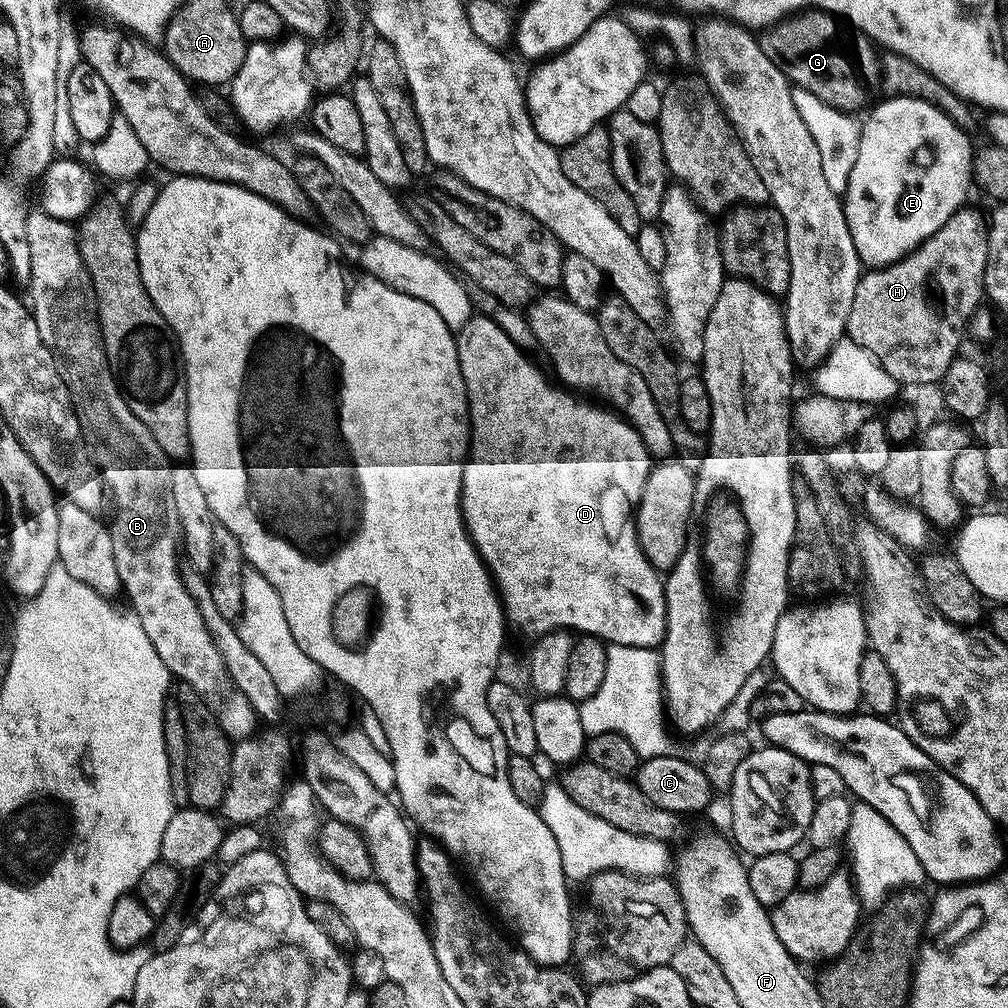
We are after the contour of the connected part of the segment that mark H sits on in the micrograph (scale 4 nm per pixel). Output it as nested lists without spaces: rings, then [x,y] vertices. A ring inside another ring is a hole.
[[[965,206],[959,208],[949,220],[933,236],[926,238],[914,249],[909,256],[902,257],[898,262],[887,264],[885,268],[874,268],[865,271],[860,277],[858,286],[854,290],[854,306],[850,306],[850,318],[848,319],[847,339],[858,342],[858,346],[866,346],[866,350],[873,352],[879,358],[880,364],[901,385],[904,384],[932,384],[939,385],[940,380],[950,370],[950,362],[955,360],[961,351],[960,339],[966,336],[966,329],[969,327],[972,316],[976,309],[981,307],[985,299],[984,275],[986,274],[986,258],[988,257],[988,220],[976,208]]]

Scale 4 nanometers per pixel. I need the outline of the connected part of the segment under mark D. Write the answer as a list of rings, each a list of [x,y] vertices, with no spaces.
[[[472,315],[466,322],[464,329],[456,336],[456,349],[458,350],[458,362],[460,363],[460,369],[462,370],[462,378],[464,379],[464,385],[466,386],[466,394],[468,395],[468,423],[470,425],[470,447],[468,450],[468,458],[464,461],[462,490],[460,491],[460,508],[464,512],[464,526],[468,529],[468,534],[472,537],[472,542],[475,544],[477,552],[479,552],[481,558],[484,559],[485,564],[488,565],[488,571],[491,572],[493,581],[499,591],[506,613],[507,623],[511,625],[511,627],[513,624],[514,627],[521,628],[526,635],[532,636],[531,638],[542,637],[556,629],[567,629],[576,634],[597,636],[598,639],[605,642],[638,642],[641,648],[659,649],[664,640],[664,632],[668,629],[668,594],[665,585],[662,583],[661,573],[646,558],[646,554],[640,545],[640,540],[636,536],[636,505],[640,503],[640,499],[644,493],[644,487],[648,481],[648,476],[651,474],[654,467],[653,457],[650,455],[648,447],[642,442],[638,430],[634,430],[634,426],[631,422],[611,407],[605,406],[603,403],[600,403],[601,405],[591,404],[590,401],[583,400],[583,398],[580,397],[583,395],[577,394],[575,391],[561,386],[555,379],[552,379],[553,381],[548,380],[547,374],[528,357],[531,355],[529,355],[525,349],[519,348],[510,338],[510,334],[506,334],[506,330],[502,330],[502,326],[498,326],[498,322],[492,320],[491,315]]]

